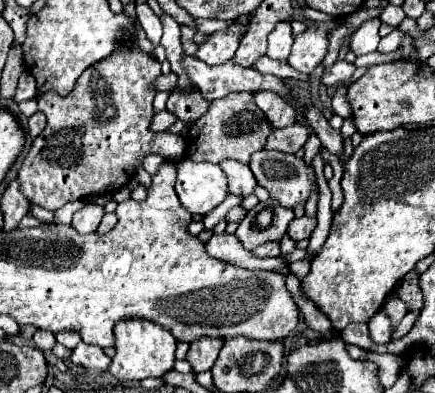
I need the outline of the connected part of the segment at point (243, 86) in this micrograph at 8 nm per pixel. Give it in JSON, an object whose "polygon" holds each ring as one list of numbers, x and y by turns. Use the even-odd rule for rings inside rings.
{"polygon":[[186,56,184,60,184,70,186,74,190,76,190,80,202,90,204,94,204,100,212,102,212,100,218,100,218,98,224,98,226,94,230,92,258,92,258,90,268,90,268,92,274,92,274,94,280,94,280,98,284,100,290,100,292,94,290,90,286,88,286,84,278,78,278,76,272,76,272,74,260,74,258,70,254,68,244,68,240,64,234,64,234,62,226,62,226,64,220,64,220,66,208,66,204,62,200,62,198,58,192,58,192,56]]}

